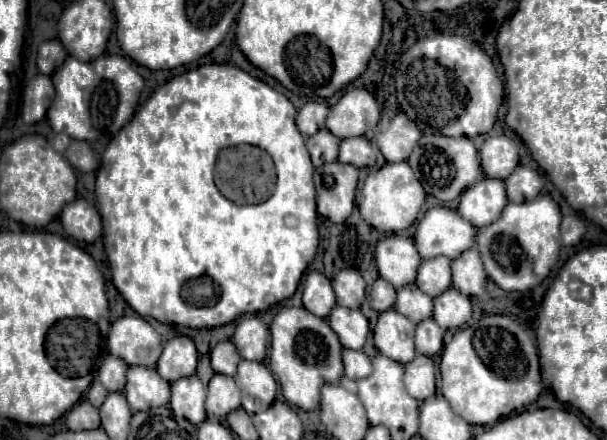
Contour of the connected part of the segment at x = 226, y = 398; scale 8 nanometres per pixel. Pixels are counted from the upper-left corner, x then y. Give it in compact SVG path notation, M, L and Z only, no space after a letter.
M215 374L207 388L205 410L217 416L227 416L229 412L241 408L241 390L231 376Z

